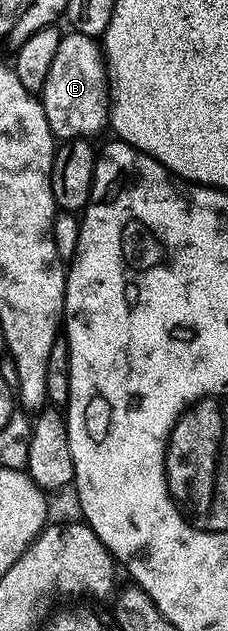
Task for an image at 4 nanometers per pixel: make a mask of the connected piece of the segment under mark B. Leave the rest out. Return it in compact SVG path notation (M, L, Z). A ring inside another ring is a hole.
M68 32L61 37L50 76L42 91L44 115L57 139L84 138L96 134L110 122L110 71L95 37Z

